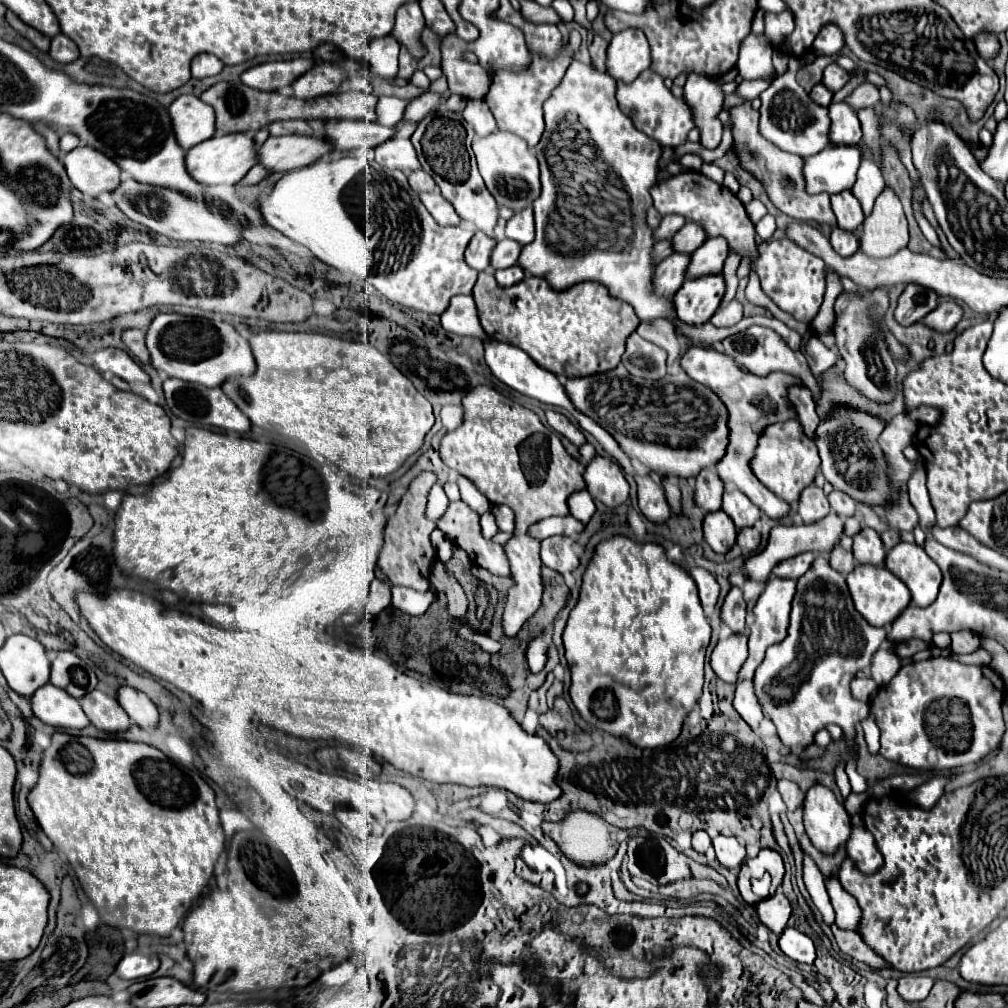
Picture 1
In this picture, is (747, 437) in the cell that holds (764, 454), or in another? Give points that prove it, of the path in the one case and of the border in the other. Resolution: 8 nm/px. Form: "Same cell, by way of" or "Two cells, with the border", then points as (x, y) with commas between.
Two cells, with the border (774, 493), (768, 490), (754, 476), (749, 463), (764, 428), (770, 424), (787, 421)

